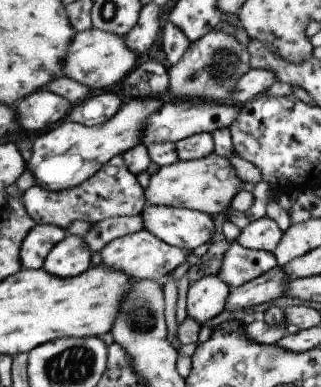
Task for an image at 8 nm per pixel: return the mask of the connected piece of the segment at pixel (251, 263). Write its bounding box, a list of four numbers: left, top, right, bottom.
[217,241,276,288]

